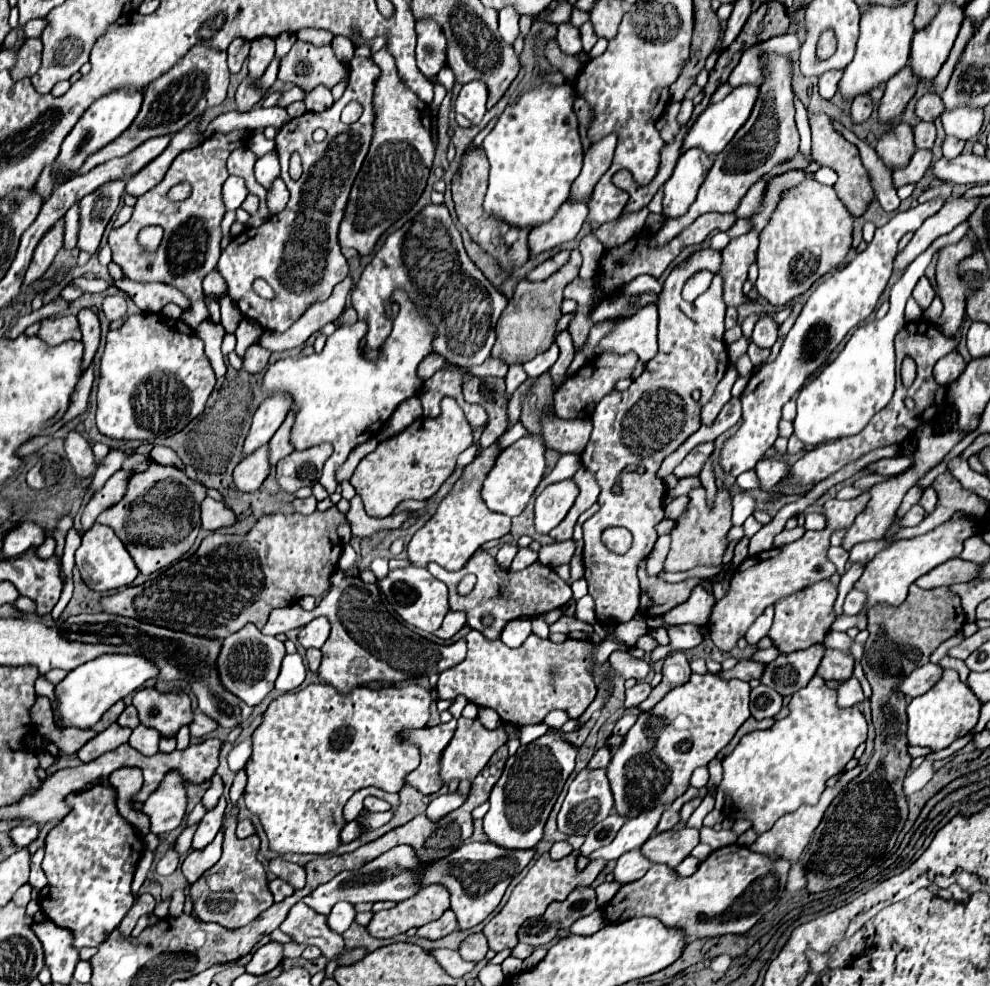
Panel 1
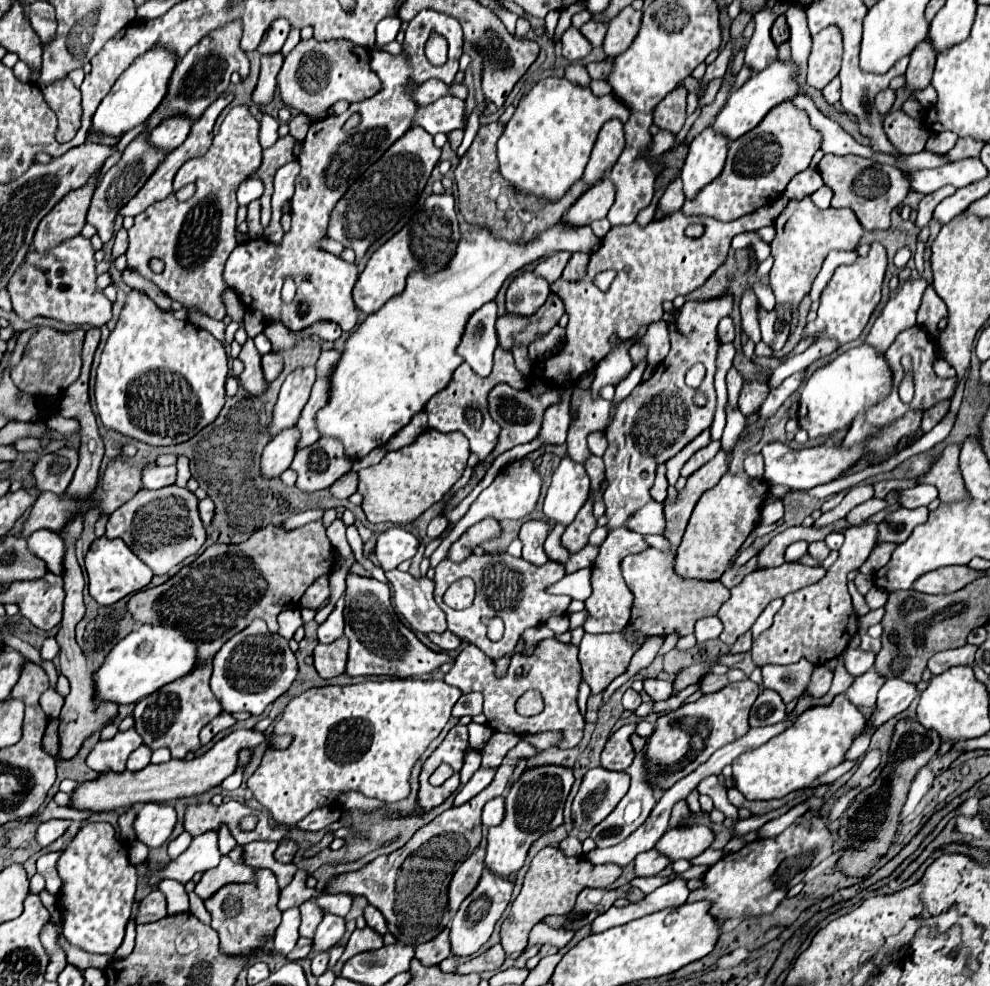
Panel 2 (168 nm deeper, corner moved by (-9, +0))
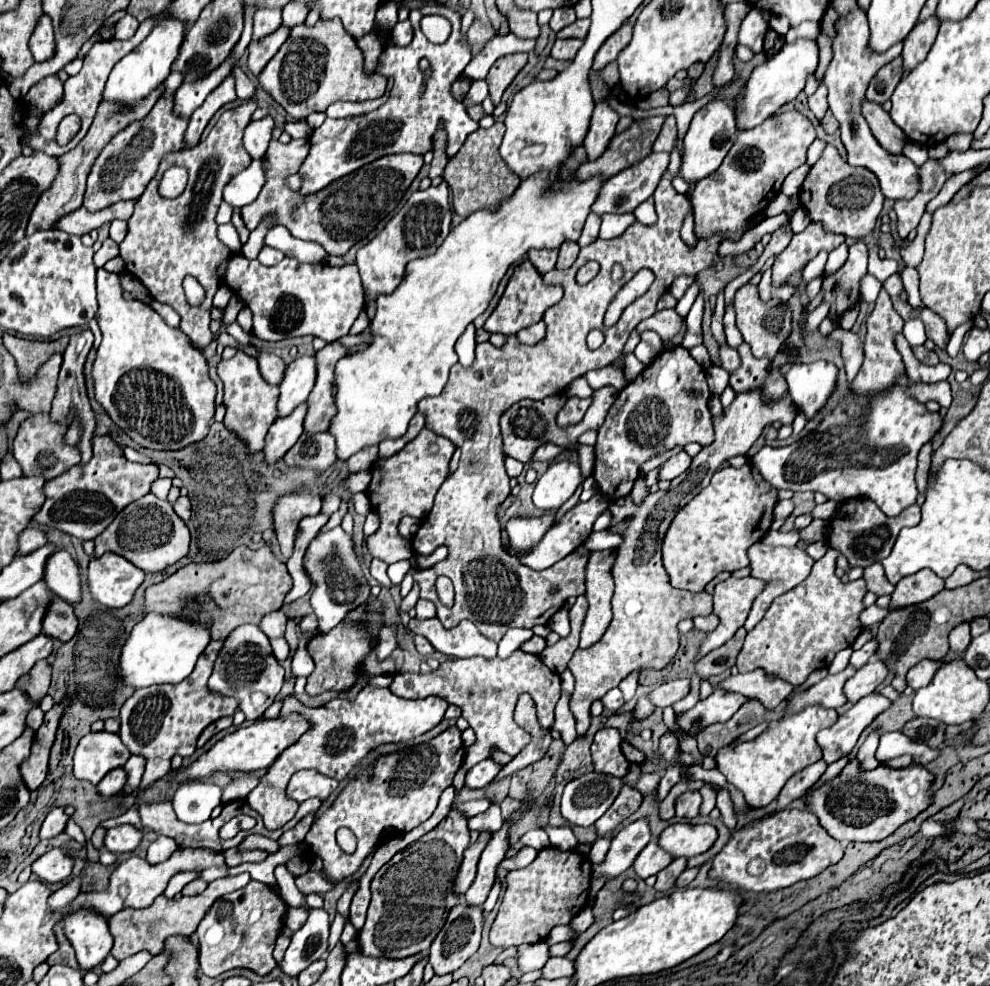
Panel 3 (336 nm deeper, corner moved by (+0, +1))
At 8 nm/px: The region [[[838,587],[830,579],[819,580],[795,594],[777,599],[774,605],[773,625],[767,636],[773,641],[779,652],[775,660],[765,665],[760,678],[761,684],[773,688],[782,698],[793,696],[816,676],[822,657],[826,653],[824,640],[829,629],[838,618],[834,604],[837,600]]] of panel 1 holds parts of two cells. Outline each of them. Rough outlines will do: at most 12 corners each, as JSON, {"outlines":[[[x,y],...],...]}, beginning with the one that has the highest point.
{"outlines":[[[819,580],[777,599],[767,636],[779,654],[824,645],[838,587]],[[826,646],[777,656],[761,684],[782,698],[816,676]]]}

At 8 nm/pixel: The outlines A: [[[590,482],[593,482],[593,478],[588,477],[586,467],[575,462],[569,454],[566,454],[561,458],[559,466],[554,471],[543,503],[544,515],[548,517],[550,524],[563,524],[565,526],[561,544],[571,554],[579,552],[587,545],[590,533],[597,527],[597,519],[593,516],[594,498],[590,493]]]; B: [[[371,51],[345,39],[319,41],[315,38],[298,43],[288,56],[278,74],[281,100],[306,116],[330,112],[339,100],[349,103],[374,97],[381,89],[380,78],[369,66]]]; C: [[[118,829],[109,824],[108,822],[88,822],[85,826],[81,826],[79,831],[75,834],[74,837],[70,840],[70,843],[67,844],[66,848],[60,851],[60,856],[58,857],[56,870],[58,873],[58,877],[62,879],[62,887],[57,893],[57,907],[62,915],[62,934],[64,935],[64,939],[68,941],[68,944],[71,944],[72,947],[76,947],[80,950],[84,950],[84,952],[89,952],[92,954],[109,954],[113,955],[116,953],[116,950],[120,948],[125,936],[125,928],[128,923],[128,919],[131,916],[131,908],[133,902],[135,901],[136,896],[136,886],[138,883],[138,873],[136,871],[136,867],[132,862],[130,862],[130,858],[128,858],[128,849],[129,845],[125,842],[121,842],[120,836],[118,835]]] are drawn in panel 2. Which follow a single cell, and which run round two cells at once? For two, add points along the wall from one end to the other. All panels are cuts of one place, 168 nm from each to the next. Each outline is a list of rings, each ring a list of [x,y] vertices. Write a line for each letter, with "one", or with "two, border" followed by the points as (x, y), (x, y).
A: two, border (590, 495), (570, 523), (565, 526)
B: one
C: one

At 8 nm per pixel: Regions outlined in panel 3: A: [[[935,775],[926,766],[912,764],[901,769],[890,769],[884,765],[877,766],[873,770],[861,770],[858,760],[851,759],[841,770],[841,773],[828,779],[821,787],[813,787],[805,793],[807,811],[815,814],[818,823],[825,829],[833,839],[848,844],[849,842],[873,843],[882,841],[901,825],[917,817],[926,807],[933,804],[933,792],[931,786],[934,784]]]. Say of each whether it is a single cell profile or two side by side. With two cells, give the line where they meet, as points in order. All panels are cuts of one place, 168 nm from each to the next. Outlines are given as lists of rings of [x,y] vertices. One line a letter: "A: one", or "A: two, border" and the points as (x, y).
A: one

